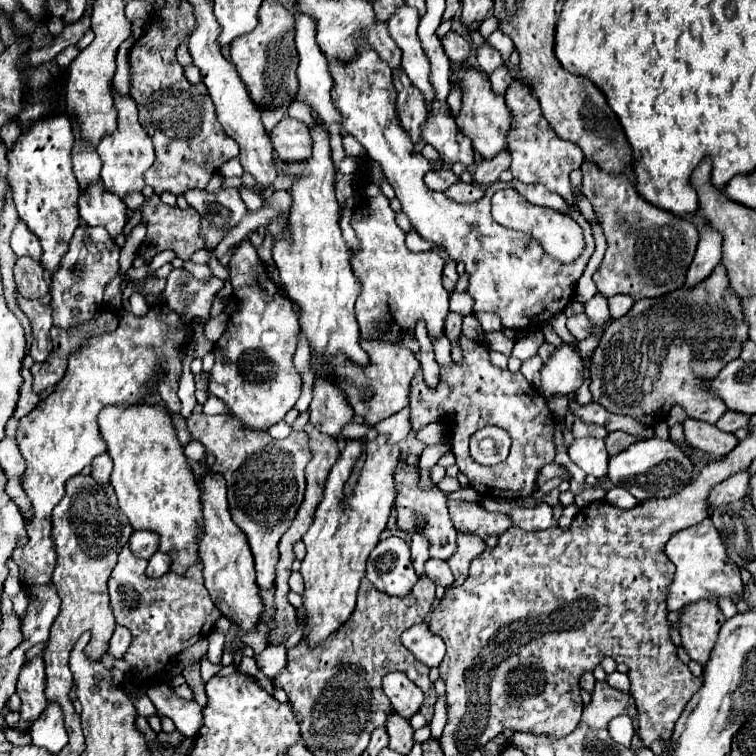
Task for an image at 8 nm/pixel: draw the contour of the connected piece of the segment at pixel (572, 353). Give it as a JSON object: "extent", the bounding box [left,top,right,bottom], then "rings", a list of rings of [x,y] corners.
{"extent":[540,344,584,398],"rings":[[[560,344],[540,370],[540,394],[550,398],[554,394],[576,392],[584,382],[582,366],[584,362],[574,344]]]}

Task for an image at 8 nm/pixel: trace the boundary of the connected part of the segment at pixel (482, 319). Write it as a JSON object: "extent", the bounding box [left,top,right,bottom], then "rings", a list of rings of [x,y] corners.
{"extent":[475,312,502,333],"rings":[[[478,312],[475,316],[484,333],[500,331],[502,329],[500,318],[492,312]]]}

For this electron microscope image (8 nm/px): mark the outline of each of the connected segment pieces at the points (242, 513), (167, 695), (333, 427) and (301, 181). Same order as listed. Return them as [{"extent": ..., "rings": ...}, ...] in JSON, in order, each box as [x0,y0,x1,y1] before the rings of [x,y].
[{"extent":[188,414,312,588],"rings":[[[192,414],[188,420],[190,434],[214,454],[214,474],[224,476],[228,486],[228,504],[234,524],[248,536],[254,554],[256,576],[260,588],[274,586],[274,570],[278,562],[278,542],[292,524],[296,510],[304,498],[304,468],[312,458],[306,432],[292,432],[284,440],[274,440],[264,430],[246,428],[234,416]]]},{"extent":[146,682,202,738],"rings":[[[162,682],[152,684],[146,694],[154,702],[158,716],[170,718],[184,736],[188,738],[196,736],[196,732],[202,726],[202,708],[194,700],[184,700],[176,696],[172,688]]]},{"extent":[308,366,354,438],"rings":[[[310,366],[310,370],[316,376],[314,398],[312,398],[312,404],[308,410],[310,424],[314,428],[318,428],[320,432],[326,432],[326,434],[338,438],[342,428],[348,422],[352,422],[352,416],[354,416],[352,408],[348,406],[342,390],[336,390],[336,386],[330,380],[320,378],[312,366]]]},{"extent":[272,124,368,366],"rings":[[[324,124],[310,126],[312,134],[312,156],[304,162],[282,162],[274,160],[276,168],[286,174],[286,176],[296,176],[296,180],[290,186],[290,196],[292,196],[292,206],[288,212],[288,238],[276,238],[274,248],[272,248],[272,258],[280,270],[280,280],[282,288],[288,294],[288,298],[294,298],[300,308],[300,326],[306,338],[310,340],[312,352],[318,354],[336,354],[338,350],[346,352],[348,358],[360,366],[368,364],[368,356],[360,346],[360,330],[358,322],[354,316],[354,302],[360,294],[360,282],[352,272],[350,266],[350,250],[342,238],[340,224],[338,224],[338,202],[334,198],[334,176],[336,176],[336,166],[330,158],[330,144],[328,144],[328,130]]]}]

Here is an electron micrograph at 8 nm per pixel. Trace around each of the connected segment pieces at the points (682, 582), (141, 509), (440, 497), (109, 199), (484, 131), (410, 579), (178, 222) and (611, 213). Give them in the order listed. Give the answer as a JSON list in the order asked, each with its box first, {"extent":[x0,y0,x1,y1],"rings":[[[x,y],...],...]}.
[{"extent":[666,518,742,612],"rings":[[[710,518],[676,532],[666,544],[666,554],[670,554],[670,560],[676,566],[674,580],[668,586],[668,610],[672,612],[680,610],[688,602],[716,600],[724,596],[730,598],[732,594],[742,590],[740,568],[726,556],[724,544],[720,542],[720,534]]]},{"extent":[98,404,202,574],"rings":[[[134,404],[134,406],[104,406],[98,414],[98,426],[104,442],[108,444],[108,454],[114,460],[114,472],[110,482],[116,490],[120,510],[128,516],[134,530],[152,530],[160,534],[160,550],[172,554],[172,570],[184,574],[188,566],[198,562],[198,538],[202,530],[202,502],[198,480],[192,472],[188,458],[184,456],[184,446],[176,436],[176,426],[170,412],[164,406]]]},{"extent":[394,460,456,560],"rings":[[[400,460],[396,464],[394,470],[394,486],[396,486],[396,528],[404,530],[404,532],[418,532],[418,528],[422,528],[422,534],[428,538],[430,542],[430,556],[432,558],[440,558],[440,560],[448,560],[450,554],[454,554],[456,550],[456,528],[448,516],[448,498],[446,492],[442,492],[438,486],[432,486],[430,490],[422,490],[420,488],[420,468],[418,466],[410,466],[404,460]]]},{"extent":[78,180,126,238],"rings":[[[100,180],[84,188],[78,198],[78,210],[88,226],[104,226],[112,238],[116,238],[126,224],[126,204],[120,202],[116,194],[108,194]]]},{"extent":[452,64,512,158],"rings":[[[452,64],[452,68],[452,82],[462,90],[462,108],[456,116],[456,124],[460,126],[460,132],[472,140],[474,150],[480,152],[482,158],[492,158],[506,148],[506,134],[512,114],[504,104],[504,96],[494,94],[494,90],[490,88],[488,74],[478,72],[468,64]]]},{"extent":[366,536,418,596],"rings":[[[396,536],[382,540],[368,558],[366,578],[388,596],[406,596],[418,582],[408,544]]]},{"extent":[138,194,204,264],"rings":[[[152,194],[150,198],[144,198],[144,204],[140,206],[142,212],[142,224],[146,224],[146,238],[138,248],[138,256],[150,264],[154,254],[162,250],[174,250],[178,258],[190,260],[190,256],[204,248],[204,238],[200,236],[200,214],[194,208],[178,208],[178,206],[166,206],[160,202],[158,194]]]},{"extent":[582,162,698,300],"rings":[[[594,162],[582,164],[582,194],[592,202],[594,214],[606,236],[606,254],[600,268],[594,272],[598,292],[604,296],[628,294],[634,300],[658,298],[676,290],[686,280],[688,266],[698,246],[698,230],[690,220],[682,220],[650,206],[640,198],[626,174],[610,174]]]}]

